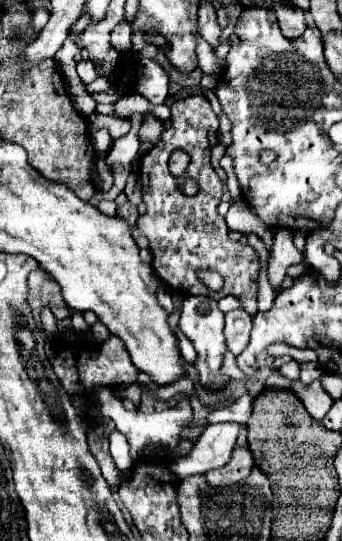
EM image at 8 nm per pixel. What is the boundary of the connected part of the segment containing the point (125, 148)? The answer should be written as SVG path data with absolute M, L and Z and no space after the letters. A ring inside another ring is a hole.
M132 114L130 116L130 122L132 122L132 128L128 134L124 134L122 138L118 138L112 146L112 150L104 156L106 164L110 168L118 166L118 164L126 164L126 166L134 166L136 158L138 158L138 148L140 148L140 140L138 140L138 126L140 126L140 120L142 120L142 114Z

